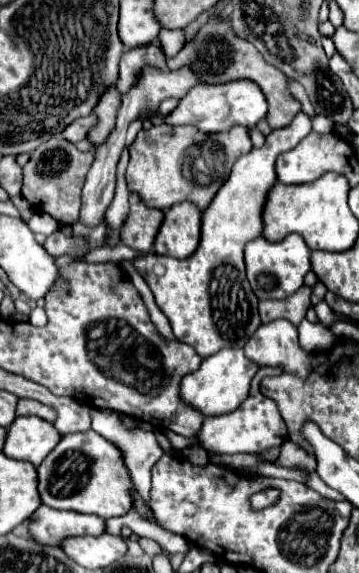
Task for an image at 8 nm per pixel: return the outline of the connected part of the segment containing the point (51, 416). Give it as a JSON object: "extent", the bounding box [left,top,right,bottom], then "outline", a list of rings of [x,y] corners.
{"extent":[17,398,57,422],"outline":[[[21,398],[19,404],[17,404],[17,416],[39,416],[43,420],[49,420],[53,422],[57,416],[55,416],[55,410],[37,402],[37,400],[27,400],[27,398]]]}

